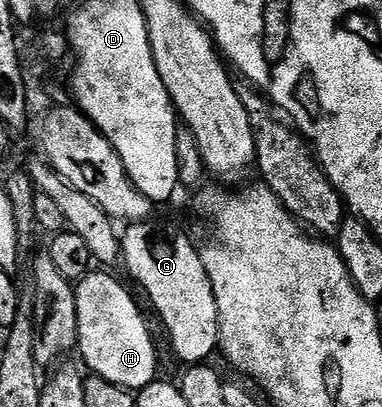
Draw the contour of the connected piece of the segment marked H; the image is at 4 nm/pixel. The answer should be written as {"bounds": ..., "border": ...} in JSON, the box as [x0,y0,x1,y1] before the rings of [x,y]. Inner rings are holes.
{"bounds":[74,271,158,391],"border":[[[89,271],[83,278],[75,282],[74,288],[76,290],[76,302],[78,303],[78,353],[84,356],[84,361],[89,365],[91,372],[95,376],[106,379],[110,383],[122,386],[123,389],[131,389],[133,391],[139,391],[145,389],[146,386],[152,384],[157,380],[158,373],[156,373],[156,345],[152,342],[152,333],[148,330],[148,325],[144,322],[144,317],[140,314],[140,309],[136,306],[136,301],[132,298],[132,293],[119,281],[116,277],[111,277],[111,272],[108,271]]]}

